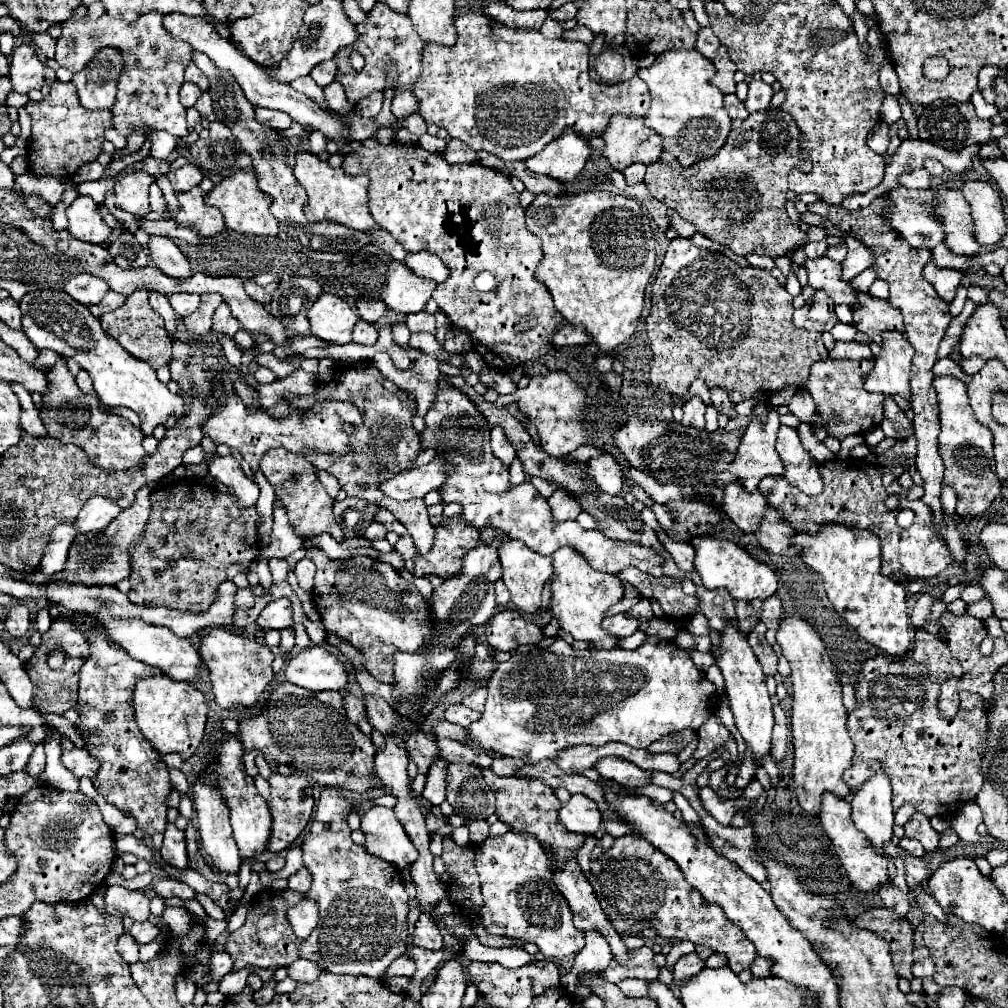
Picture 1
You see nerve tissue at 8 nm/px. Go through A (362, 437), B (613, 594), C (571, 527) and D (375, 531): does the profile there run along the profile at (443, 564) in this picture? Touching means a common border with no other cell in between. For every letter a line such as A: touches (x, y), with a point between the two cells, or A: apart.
A: touches (431, 543)
B: apart
C: touches (469, 523)
D: apart

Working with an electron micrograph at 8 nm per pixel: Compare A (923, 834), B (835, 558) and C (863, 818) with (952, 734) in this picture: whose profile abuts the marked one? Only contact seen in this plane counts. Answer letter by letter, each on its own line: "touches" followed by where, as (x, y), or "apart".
A: touches (923, 813)
B: touches (904, 652)
C: touches (889, 782)

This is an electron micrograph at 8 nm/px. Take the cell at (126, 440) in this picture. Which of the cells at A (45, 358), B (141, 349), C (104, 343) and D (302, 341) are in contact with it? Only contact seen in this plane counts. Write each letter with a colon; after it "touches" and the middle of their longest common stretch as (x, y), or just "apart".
A: touches (52, 364)
B: apart
C: touches (100, 400)
D: apart

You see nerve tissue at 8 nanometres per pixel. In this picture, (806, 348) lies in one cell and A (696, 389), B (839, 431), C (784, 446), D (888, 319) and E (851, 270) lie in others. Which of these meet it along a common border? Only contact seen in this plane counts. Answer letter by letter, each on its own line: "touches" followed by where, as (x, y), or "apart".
A: touches (692, 382)
B: touches (809, 369)
C: apart
D: apart
E: apart

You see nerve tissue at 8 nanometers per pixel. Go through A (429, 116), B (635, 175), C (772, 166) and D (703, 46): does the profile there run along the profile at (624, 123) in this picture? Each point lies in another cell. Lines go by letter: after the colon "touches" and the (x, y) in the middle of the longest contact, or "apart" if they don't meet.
A: touches (619, 114)
B: touches (634, 163)
C: touches (655, 160)
D: apart

